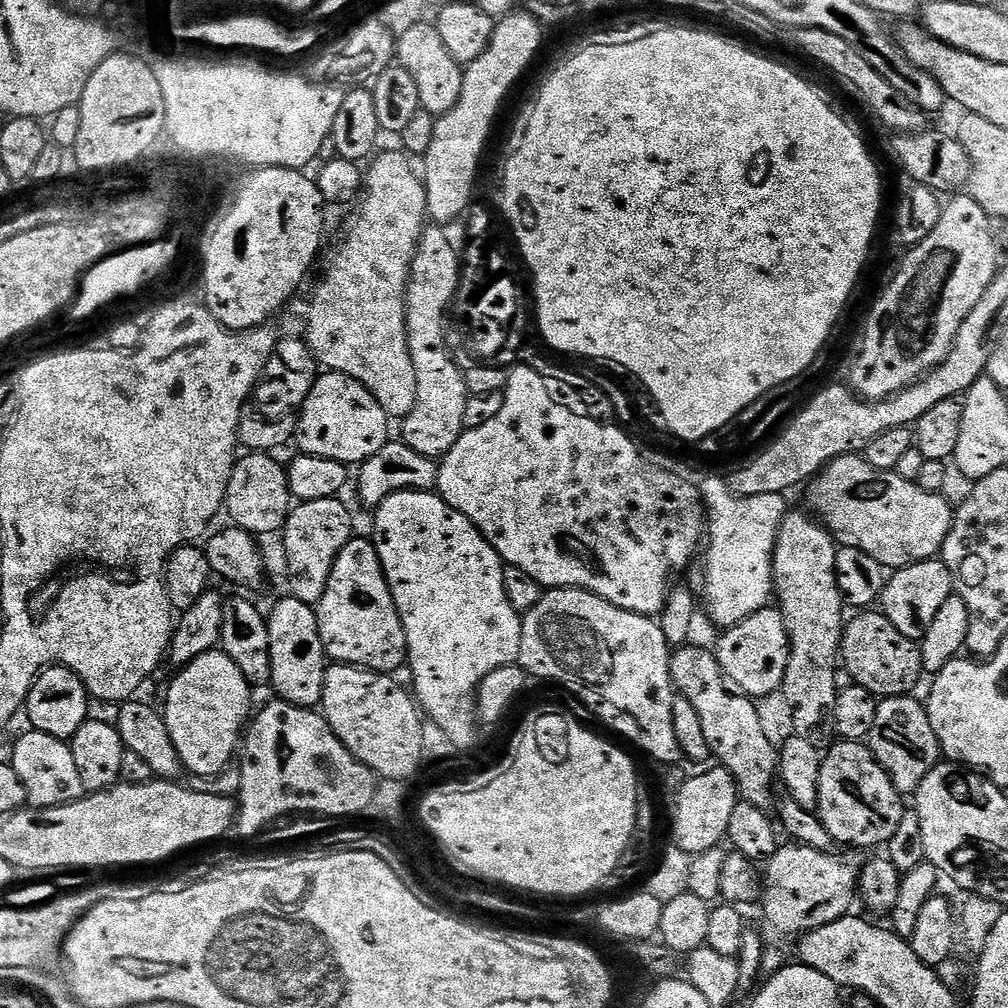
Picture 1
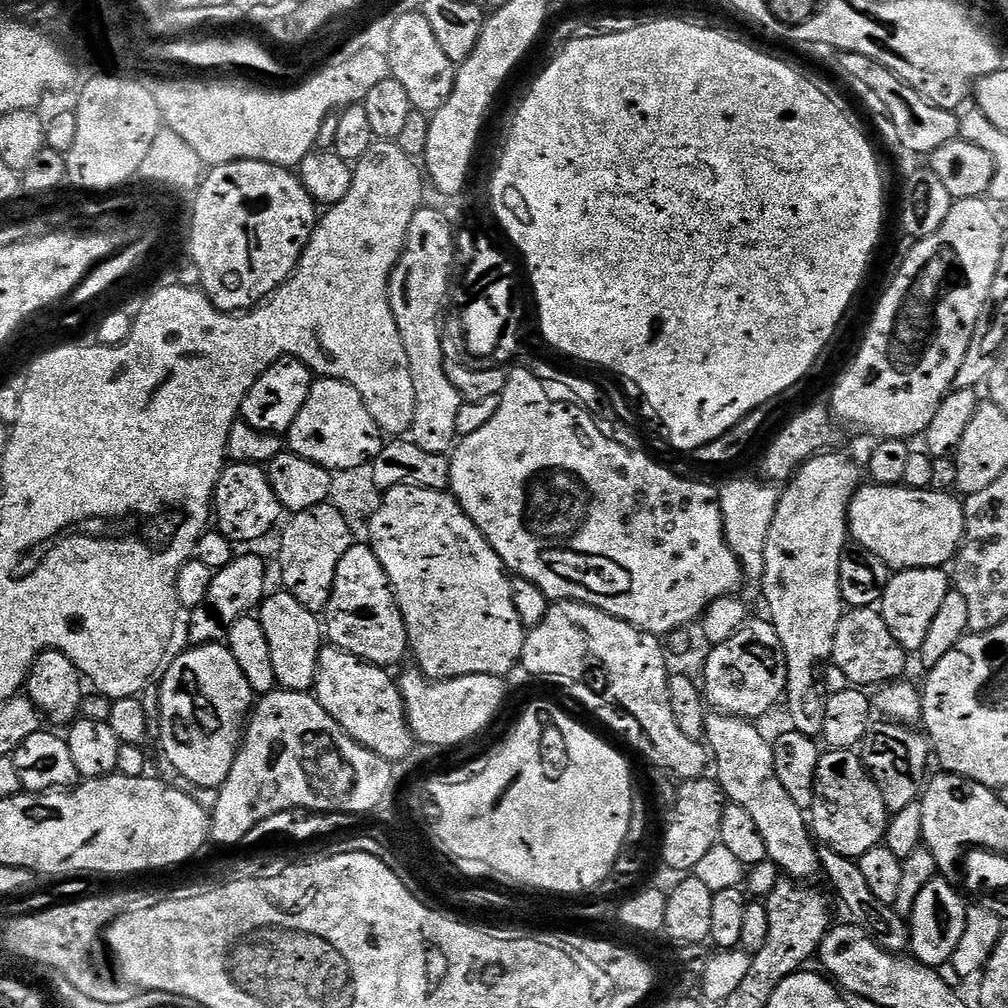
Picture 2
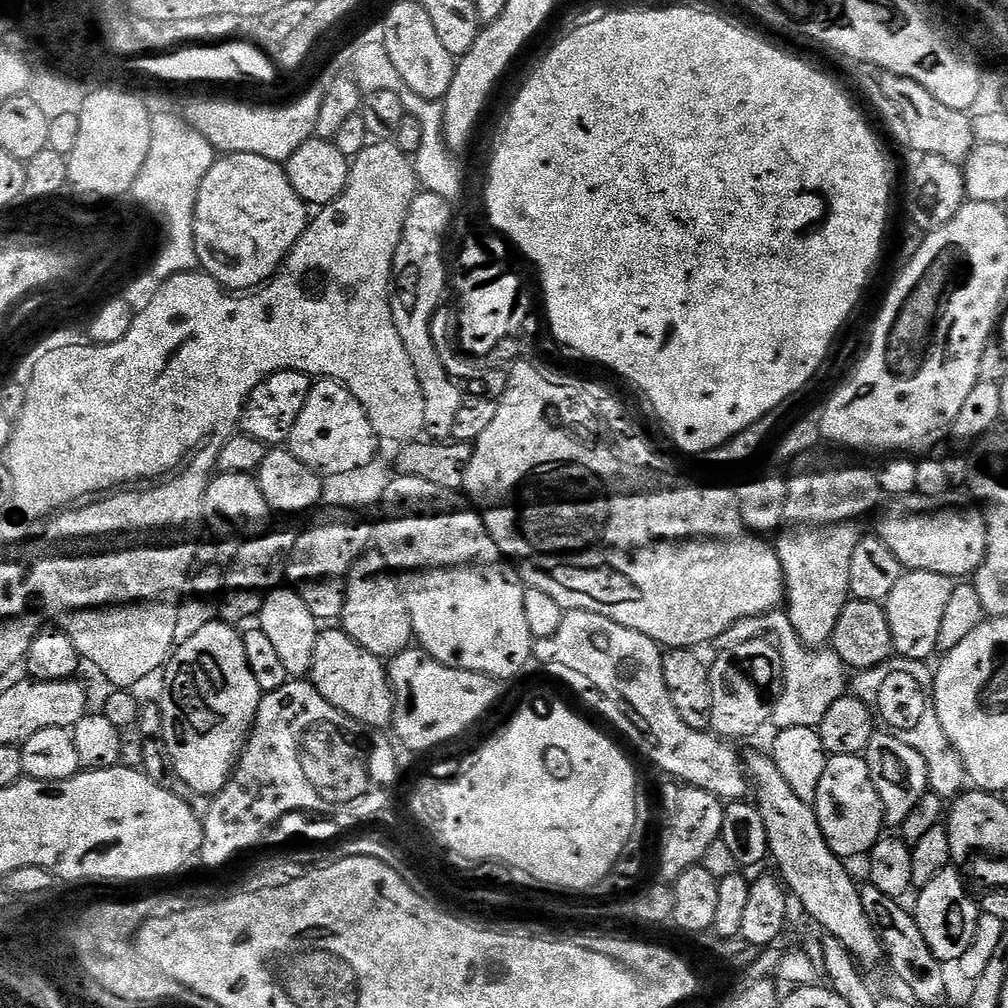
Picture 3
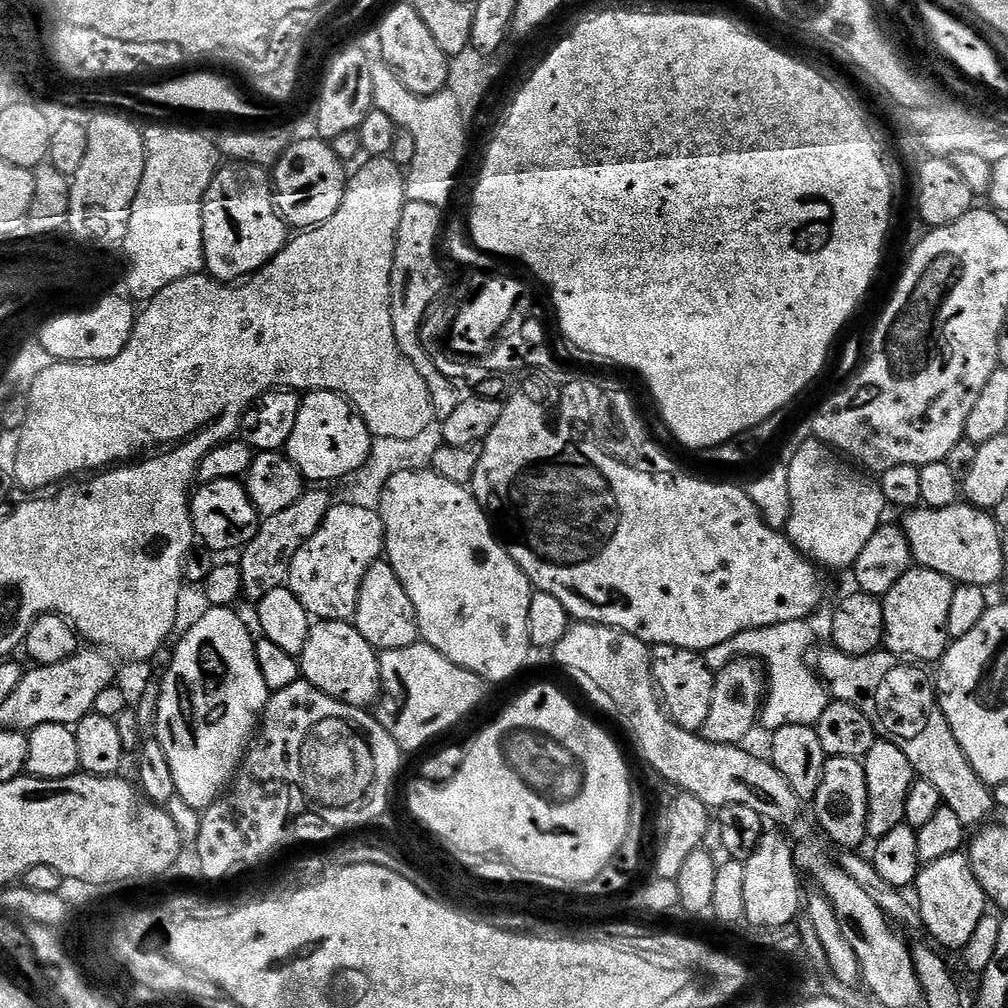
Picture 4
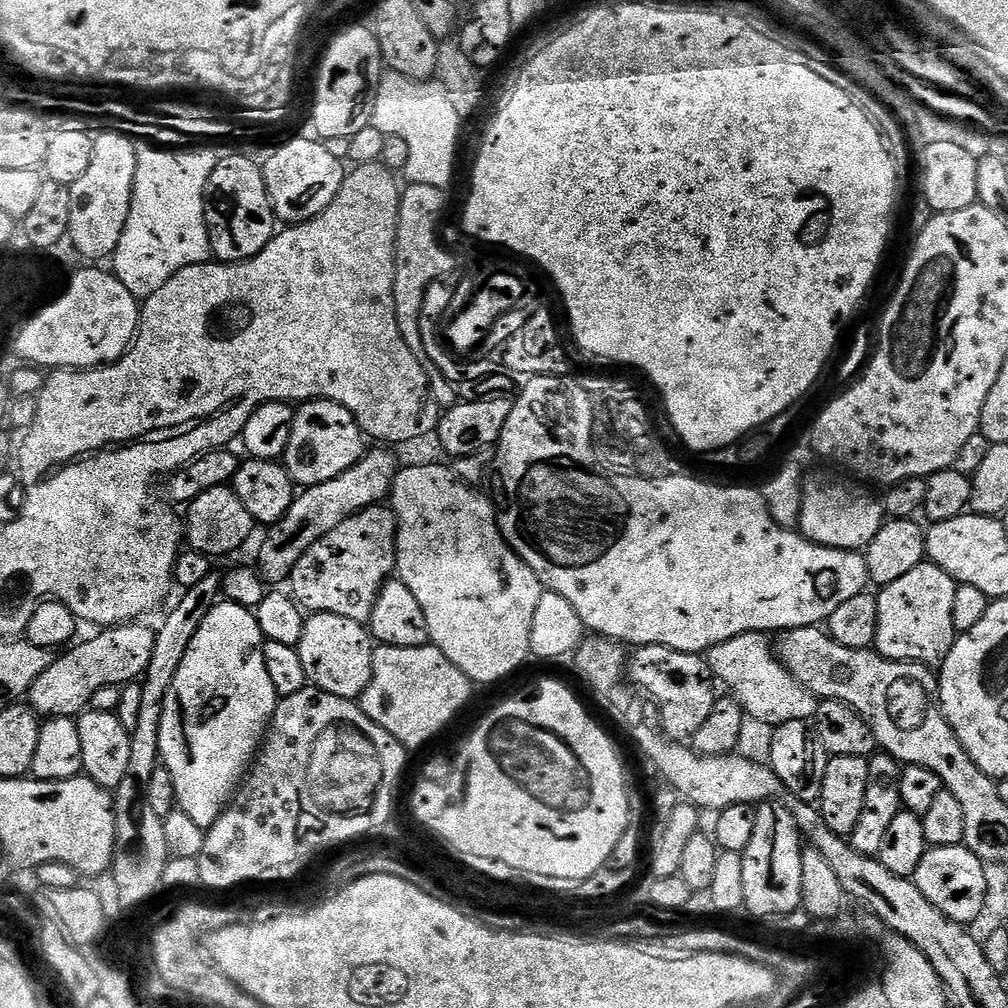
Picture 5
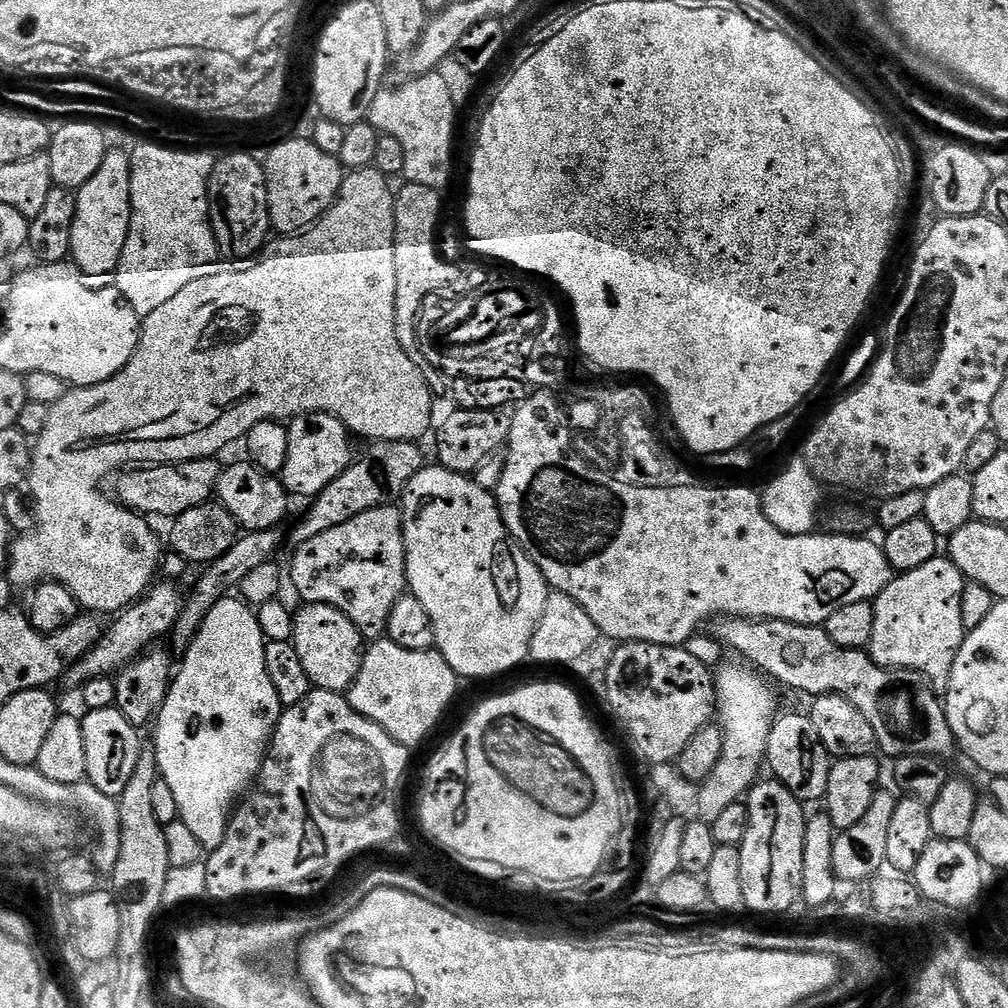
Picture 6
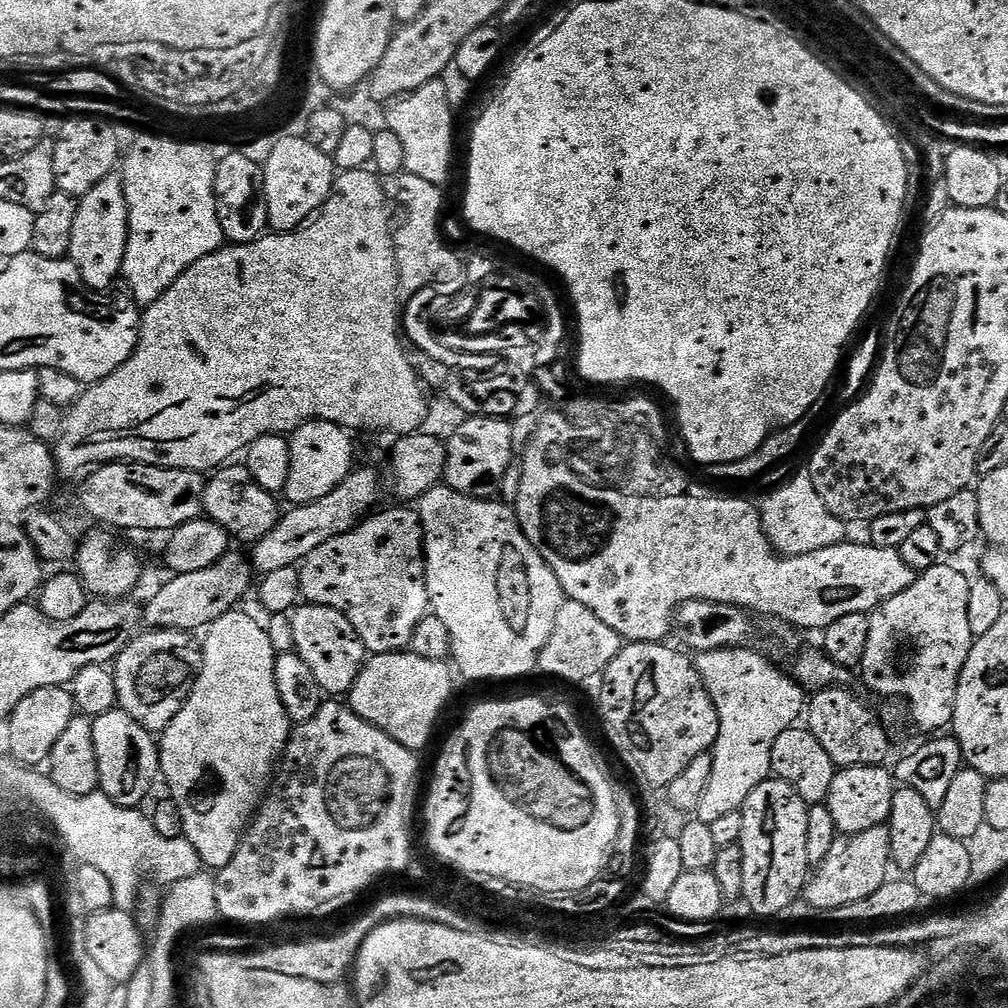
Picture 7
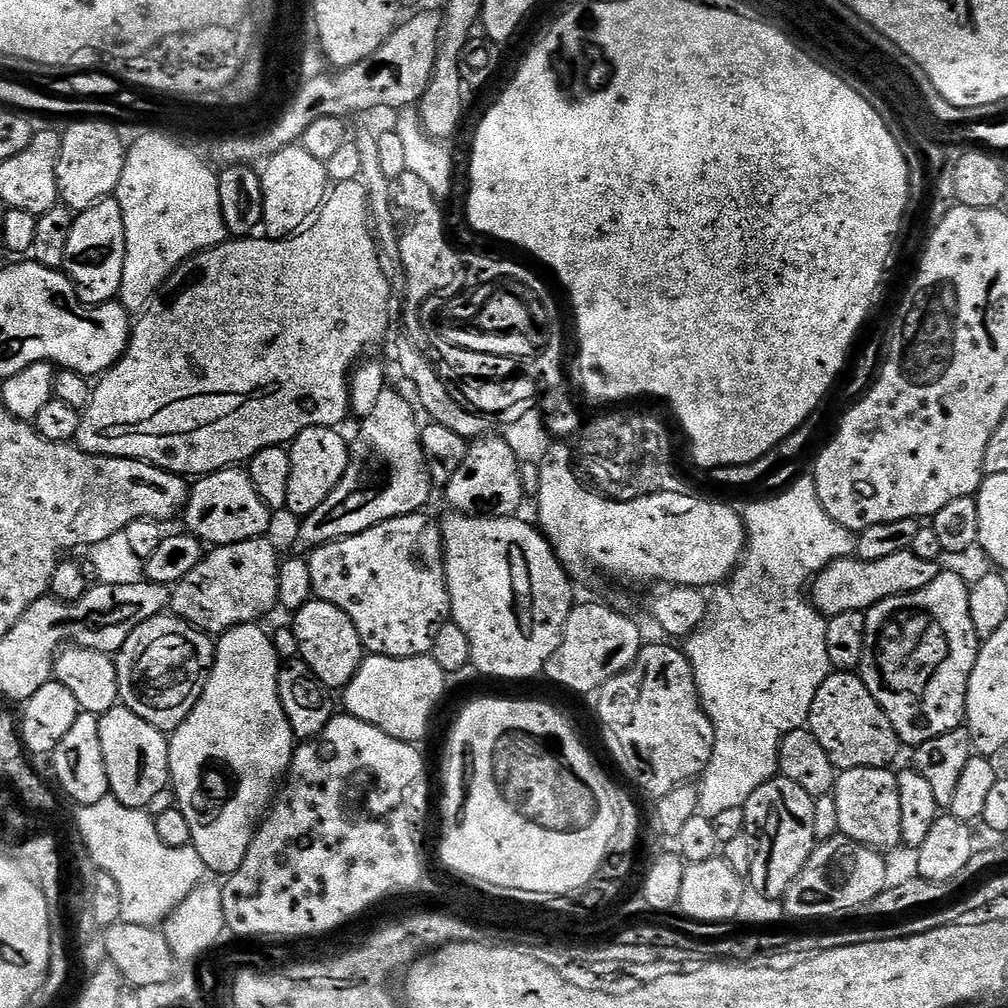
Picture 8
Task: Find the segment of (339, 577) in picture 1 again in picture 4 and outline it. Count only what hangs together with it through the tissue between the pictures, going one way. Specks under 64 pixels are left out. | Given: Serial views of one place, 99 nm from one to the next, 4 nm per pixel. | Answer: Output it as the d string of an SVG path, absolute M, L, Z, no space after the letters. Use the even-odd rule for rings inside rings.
M376 563L362 582L354 623L362 638L366 638L366 642L370 642L370 646L380 652L402 650L421 639L418 618L414 614L414 602L410 602L410 594L406 594L391 564Z

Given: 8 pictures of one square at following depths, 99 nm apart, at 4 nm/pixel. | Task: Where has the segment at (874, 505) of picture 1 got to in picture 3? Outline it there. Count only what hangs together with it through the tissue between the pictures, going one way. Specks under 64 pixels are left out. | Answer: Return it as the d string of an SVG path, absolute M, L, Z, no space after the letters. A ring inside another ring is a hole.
M892 512L889 516L884 516L880 520L880 529L878 535L882 542L886 542L886 546L890 548L890 554L894 554L894 558L898 558L901 569L909 572L933 572L939 576L951 576L953 578L972 578L975 577L976 571L982 566L982 562L986 558L986 528L984 526L983 515L971 516L968 512L908 512L903 516L900 512Z

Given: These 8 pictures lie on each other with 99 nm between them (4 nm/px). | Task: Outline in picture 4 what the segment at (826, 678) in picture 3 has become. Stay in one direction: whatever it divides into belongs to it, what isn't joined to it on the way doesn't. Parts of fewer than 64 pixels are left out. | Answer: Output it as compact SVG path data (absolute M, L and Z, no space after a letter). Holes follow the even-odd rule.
M791 620L770 628L756 629L747 637L748 654L762 658L766 664L766 697L760 724L768 732L787 727L813 727L830 703L825 685L817 673L810 670L804 658L802 644L809 626L807 621Z

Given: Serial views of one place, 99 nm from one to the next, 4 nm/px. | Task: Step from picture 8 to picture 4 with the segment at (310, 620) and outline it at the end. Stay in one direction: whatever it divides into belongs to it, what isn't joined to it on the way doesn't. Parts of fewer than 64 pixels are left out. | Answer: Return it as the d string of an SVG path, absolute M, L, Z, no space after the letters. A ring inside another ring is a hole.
M322 620L308 629L306 646L300 651L300 675L312 687L330 698L356 710L364 710L382 692L380 658L377 649L362 638L355 623L342 620Z

